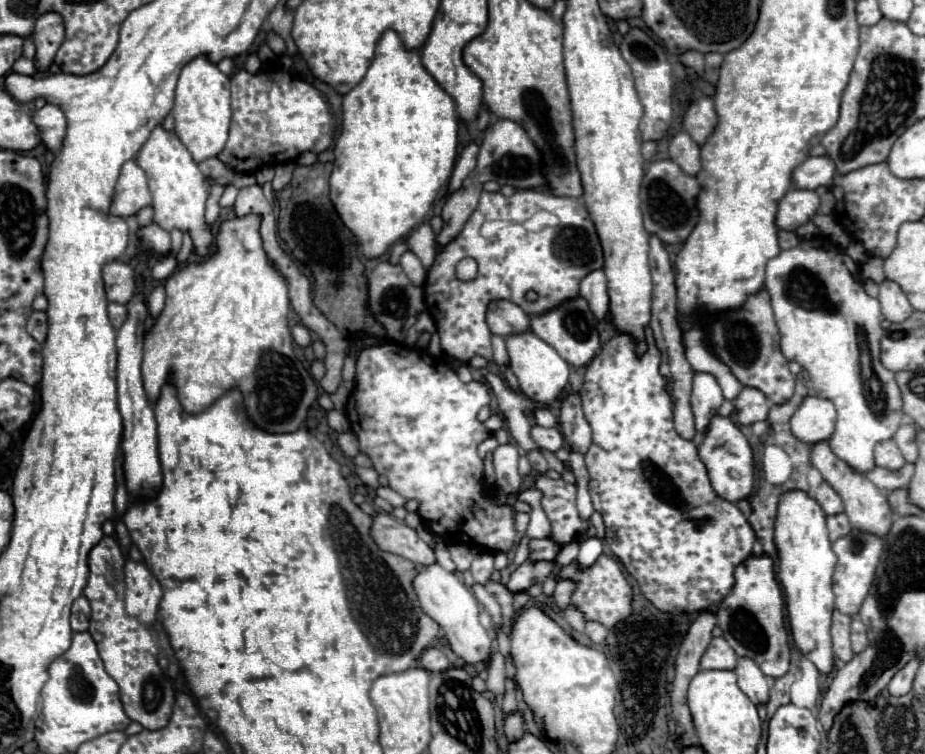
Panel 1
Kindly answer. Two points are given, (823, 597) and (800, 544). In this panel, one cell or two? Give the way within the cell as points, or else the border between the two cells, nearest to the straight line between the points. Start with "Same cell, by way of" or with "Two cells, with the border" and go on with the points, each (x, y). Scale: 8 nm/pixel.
Same cell, by way of (823, 571)

